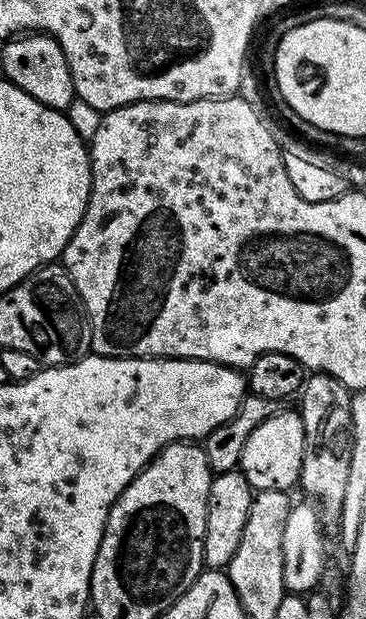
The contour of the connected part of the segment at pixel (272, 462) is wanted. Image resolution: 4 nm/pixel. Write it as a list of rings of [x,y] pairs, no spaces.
[[[295,409],[287,410],[272,414],[262,424],[258,424],[258,428],[250,432],[250,440],[246,440],[246,448],[242,448],[239,469],[243,470],[253,491],[291,491],[300,481],[304,455],[304,429],[299,413]]]

